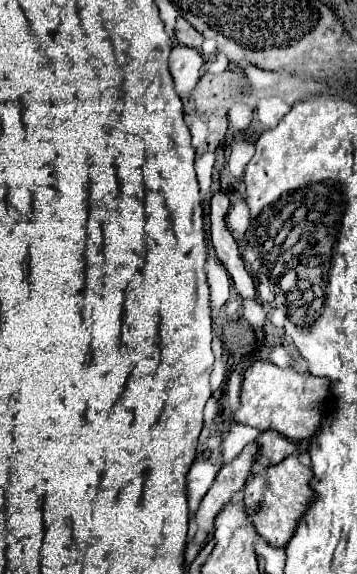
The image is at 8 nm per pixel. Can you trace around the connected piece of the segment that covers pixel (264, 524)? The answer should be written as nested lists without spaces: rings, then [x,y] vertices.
[[[291,454],[283,462],[265,468],[261,474],[253,474],[251,480],[245,484],[243,502],[247,506],[247,516],[253,522],[257,534],[263,536],[269,544],[283,548],[293,536],[299,518],[313,500],[313,490],[309,486],[309,480],[311,480],[311,468],[303,466],[297,454]]]

